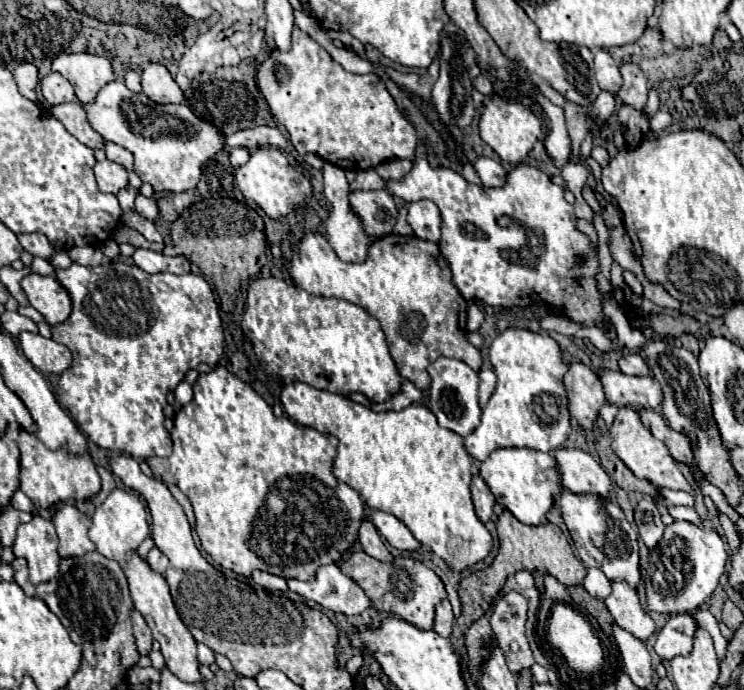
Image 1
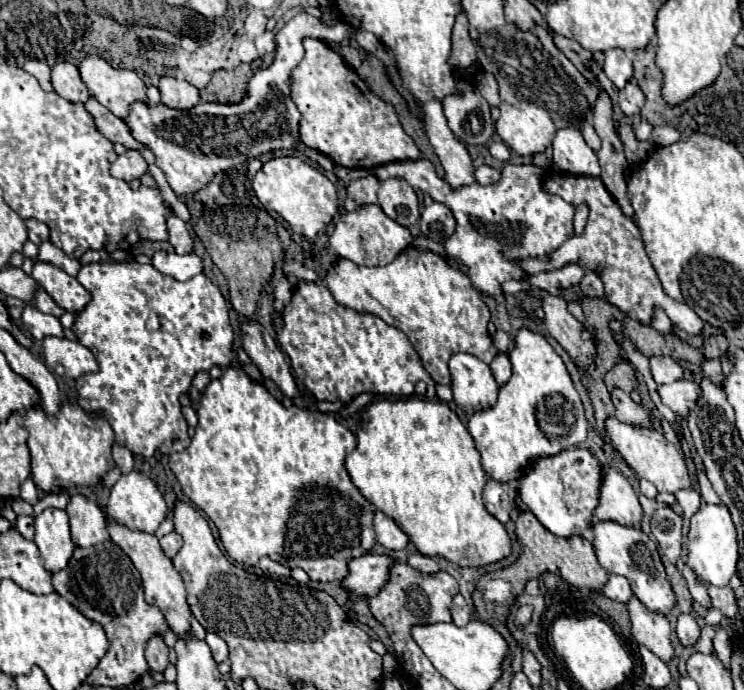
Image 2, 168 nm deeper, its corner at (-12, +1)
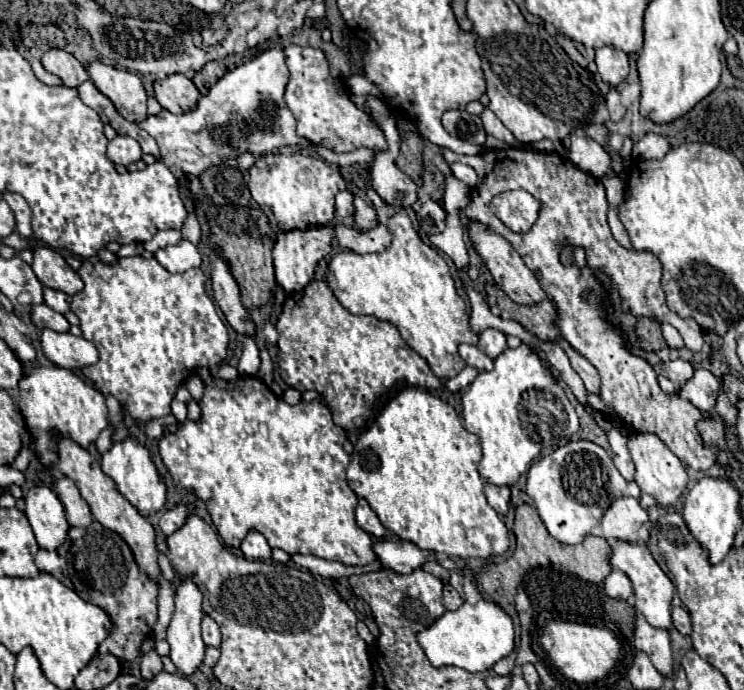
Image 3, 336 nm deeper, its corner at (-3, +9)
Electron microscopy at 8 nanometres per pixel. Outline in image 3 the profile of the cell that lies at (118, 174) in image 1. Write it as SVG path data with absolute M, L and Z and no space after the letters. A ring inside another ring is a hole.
M115 136L109 146L107 146L107 158L113 164L123 164L129 166L133 162L137 162L141 158L141 146L137 144L137 140L129 138L129 136Z

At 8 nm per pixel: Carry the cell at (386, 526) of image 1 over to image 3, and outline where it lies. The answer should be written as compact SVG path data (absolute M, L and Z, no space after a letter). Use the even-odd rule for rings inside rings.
M359 498L357 510L355 510L355 518L357 518L357 524L359 524L365 532L373 534L375 538L383 538L383 536L387 534L385 526L379 522L377 514L371 510L371 506L367 504L365 498Z

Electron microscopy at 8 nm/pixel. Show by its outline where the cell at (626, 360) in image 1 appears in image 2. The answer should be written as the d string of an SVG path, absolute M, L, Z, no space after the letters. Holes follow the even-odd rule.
M670 356L650 358L650 370L656 384L670 384L684 378L684 366Z

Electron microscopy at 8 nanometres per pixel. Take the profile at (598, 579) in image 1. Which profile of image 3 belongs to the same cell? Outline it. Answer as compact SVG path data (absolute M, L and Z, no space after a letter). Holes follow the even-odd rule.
M611 570L611 574L605 578L603 582L603 590L609 598L621 598L621 600L629 600L633 596L633 588L631 588L631 580L621 572L621 570Z

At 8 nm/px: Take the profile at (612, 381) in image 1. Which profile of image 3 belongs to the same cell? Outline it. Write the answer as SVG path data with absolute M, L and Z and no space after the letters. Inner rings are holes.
M695 368L695 374L679 388L679 394L687 398L699 410L715 410L715 398L719 392L719 380L705 368Z

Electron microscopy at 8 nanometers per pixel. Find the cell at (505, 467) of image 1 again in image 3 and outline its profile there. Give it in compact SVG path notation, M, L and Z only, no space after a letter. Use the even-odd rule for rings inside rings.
M589 440L567 442L531 464L525 492L533 500L549 534L563 544L579 544L599 524L599 518L615 498L641 496L639 486L627 482L607 452Z

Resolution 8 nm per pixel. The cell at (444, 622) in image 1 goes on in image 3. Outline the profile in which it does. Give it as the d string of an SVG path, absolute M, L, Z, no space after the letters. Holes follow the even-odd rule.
M451 584L443 588L443 604L447 610L457 610L463 604L463 598L457 594L457 590Z

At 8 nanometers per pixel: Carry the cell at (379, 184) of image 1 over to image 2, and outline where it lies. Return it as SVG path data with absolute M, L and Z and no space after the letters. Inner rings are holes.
M374 176L356 178L346 182L346 198L344 198L344 210L358 210L364 204L376 204L376 192L378 192L378 180Z

